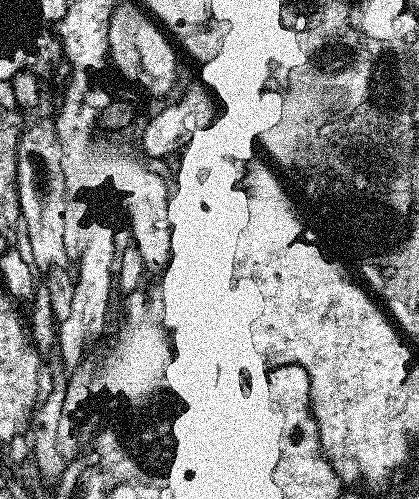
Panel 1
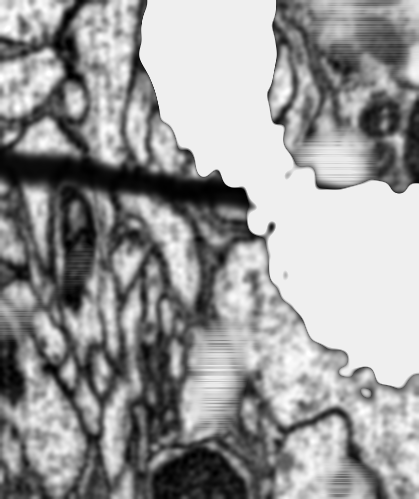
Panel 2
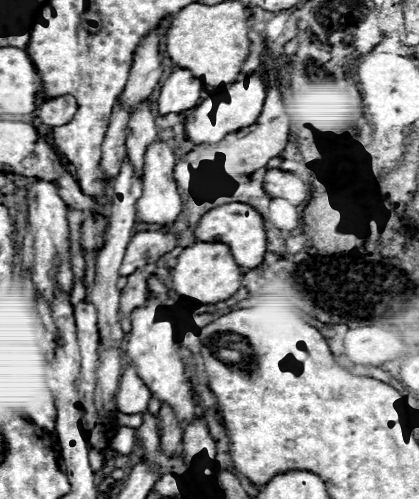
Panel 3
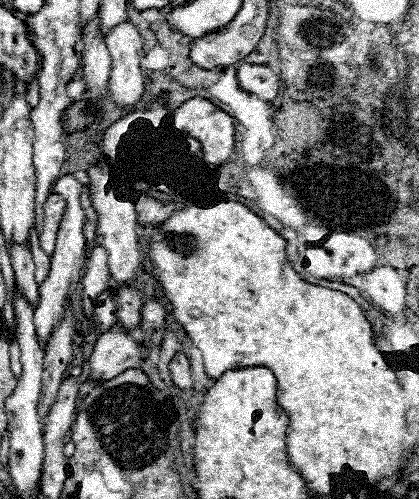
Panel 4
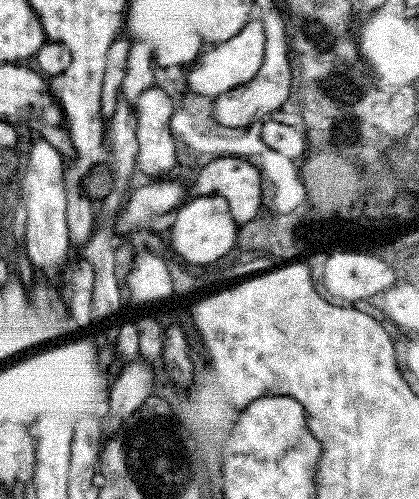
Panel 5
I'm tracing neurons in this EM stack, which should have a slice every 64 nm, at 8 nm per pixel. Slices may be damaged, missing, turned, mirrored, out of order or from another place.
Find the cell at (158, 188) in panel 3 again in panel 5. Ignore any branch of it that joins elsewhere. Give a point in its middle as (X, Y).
(157, 156)

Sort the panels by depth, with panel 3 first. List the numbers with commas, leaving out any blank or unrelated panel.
3, 5, 4, 1, 2

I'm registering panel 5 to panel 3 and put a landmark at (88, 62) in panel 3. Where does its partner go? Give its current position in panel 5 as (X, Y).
(84, 12)

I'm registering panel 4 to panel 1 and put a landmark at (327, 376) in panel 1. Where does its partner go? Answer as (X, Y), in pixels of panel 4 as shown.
(292, 374)

